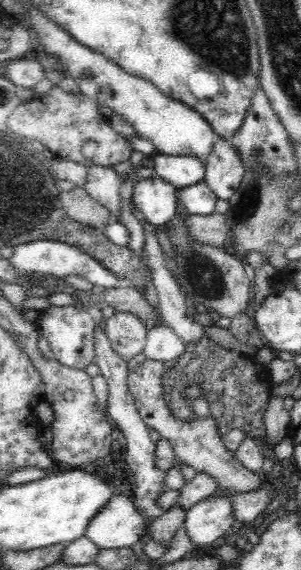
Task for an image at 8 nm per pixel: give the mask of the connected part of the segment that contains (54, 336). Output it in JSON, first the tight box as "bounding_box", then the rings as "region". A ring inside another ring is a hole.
{"bounding_box":[38,305,98,371],"region":[[[74,305],[63,307],[50,306],[44,309],[41,322],[38,322],[39,334],[46,337],[51,347],[53,359],[69,367],[82,371],[95,362],[95,341],[98,319],[93,317],[91,311],[86,311]]]}

